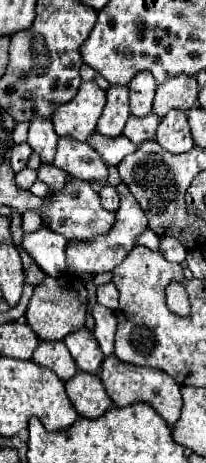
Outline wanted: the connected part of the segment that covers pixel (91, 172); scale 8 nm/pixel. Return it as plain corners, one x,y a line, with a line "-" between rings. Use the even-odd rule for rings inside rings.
59,138
55,166
69,176
91,182
105,181
109,176
103,158
87,142
75,142
71,138

